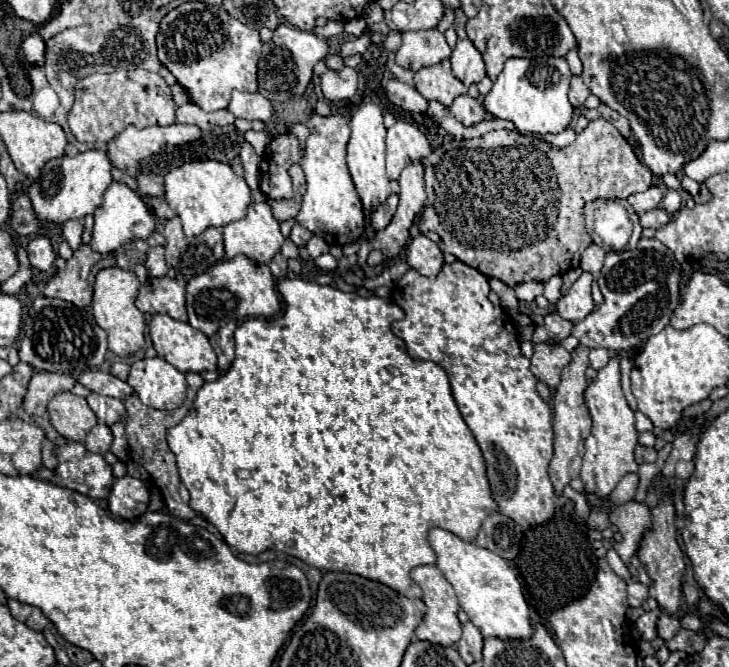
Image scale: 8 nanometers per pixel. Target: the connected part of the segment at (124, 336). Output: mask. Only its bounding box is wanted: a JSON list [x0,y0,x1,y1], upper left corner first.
[93,267,145,357]

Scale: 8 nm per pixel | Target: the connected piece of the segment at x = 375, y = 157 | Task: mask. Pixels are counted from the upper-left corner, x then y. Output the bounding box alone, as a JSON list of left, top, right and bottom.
[347,103,391,209]

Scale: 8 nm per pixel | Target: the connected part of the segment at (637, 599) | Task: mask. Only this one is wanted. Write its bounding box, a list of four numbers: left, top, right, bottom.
[627,581,647,607]

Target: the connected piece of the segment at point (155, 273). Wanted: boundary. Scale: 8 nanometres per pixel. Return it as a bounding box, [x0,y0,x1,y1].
[145,245,167,277]

